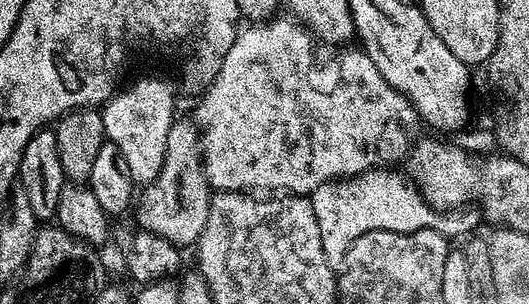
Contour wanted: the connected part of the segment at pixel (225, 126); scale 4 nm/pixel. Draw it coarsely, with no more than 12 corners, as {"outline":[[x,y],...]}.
{"outline":[[302,23],[238,33],[195,125],[214,191],[389,168],[417,109]]}

